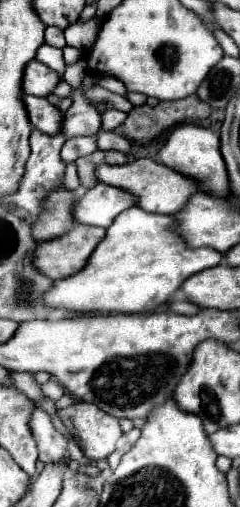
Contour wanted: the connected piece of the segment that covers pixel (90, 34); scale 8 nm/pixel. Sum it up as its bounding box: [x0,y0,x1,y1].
[65,17,99,51]

